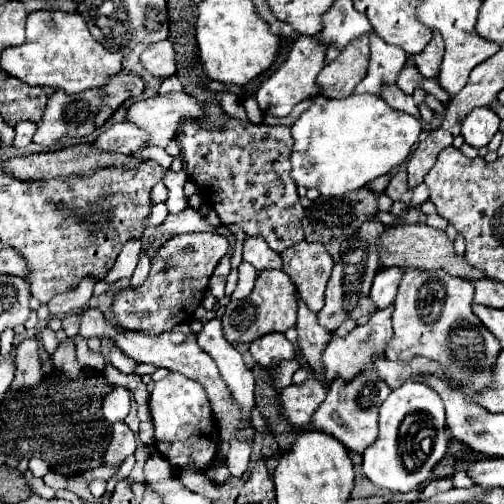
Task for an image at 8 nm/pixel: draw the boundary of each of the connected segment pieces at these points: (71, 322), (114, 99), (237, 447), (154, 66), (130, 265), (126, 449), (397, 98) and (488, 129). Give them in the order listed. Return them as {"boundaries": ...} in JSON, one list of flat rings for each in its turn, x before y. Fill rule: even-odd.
{"boundaries":[[[70,314,62,320,62,328,66,332,66,336,76,336,78,334,78,326,80,326,80,316,78,314]],[[118,74,108,80,104,86,106,90,106,104,102,106,102,112,96,116,96,126,104,126,106,120,112,118,112,114,130,98,136,98,144,92,146,84,142,76,138,74]],[[230,440,230,452,226,456,226,464,232,472,232,476,242,476,248,470,248,462,250,462,250,452,252,448,248,448,250,442,246,440]],[[170,40,156,42,144,50,144,68,160,78,168,78,176,72,176,62,174,62,174,48]],[[134,238,130,242,126,242,120,256,116,258,114,268,108,272,104,282,116,282,120,278,132,278,132,274,138,266,138,260,140,260,140,252,142,252,140,250,140,238]],[[116,422,114,426,114,434,112,434,112,442,104,454,104,464,106,466,116,466,116,470,120,468,120,464,134,454,136,450,136,436,134,432,126,426,126,422]],[[396,84,390,86,390,88,386,88,386,92,382,94,382,98,384,98,384,102,386,102,390,108,400,110,400,112,406,112,406,114,412,114,414,118,420,118,418,106,416,106,416,102,412,100,412,96,404,94]],[[474,108,462,124,462,136,466,144,482,148,490,144,498,128,500,128,500,118,492,108]]]}

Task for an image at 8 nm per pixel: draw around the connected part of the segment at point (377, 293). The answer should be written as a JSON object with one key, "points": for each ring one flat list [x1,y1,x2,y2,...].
{"points":[[382,268,376,274,370,298,378,304,380,310,386,308,394,300,398,286,400,286,400,280,402,280,402,274,404,274,402,268]]}

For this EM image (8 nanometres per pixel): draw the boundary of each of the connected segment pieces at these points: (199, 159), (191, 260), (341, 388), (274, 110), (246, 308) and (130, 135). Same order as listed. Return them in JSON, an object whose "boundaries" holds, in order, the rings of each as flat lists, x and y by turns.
{"boundaries":[[[230,118,224,130,202,122,184,122,180,132,182,160,188,178,214,208,222,224,238,224,248,236,264,236,274,252,282,252,304,238,304,208,290,178,292,136,288,126,250,124]],[[210,232,180,234,168,240,152,258,152,270,146,282,140,288,126,288,114,296,112,312,118,326,158,336,160,332,172,330,176,324,190,322,196,308,204,300,208,280,224,252,224,236]],[[362,372,350,382,334,380,330,390,327,391,326,400,314,414,314,420,308,428,324,430,338,438,348,450,362,454,370,444,374,444,378,436,378,410,382,402,390,396,390,388,384,380,378,378,376,372]],[[298,38,290,50,290,56,286,58,286,62,266,80,262,82,262,86,256,92,256,100,258,106,262,110,262,114,270,114,270,116,288,116,292,112,292,108,312,96,320,94,320,86,316,84,316,76,320,74,320,70,326,66,326,46,318,40,318,38]],[[264,270,258,274,254,290,246,300,232,300,226,306,226,314,222,316,224,336,232,344,240,342,254,342,256,338,270,334,270,332,286,332,288,328,296,326,296,288,292,280,282,270]],[[122,122,114,124,110,130,102,132,98,136,98,146,108,152,122,152,122,154,134,154,148,144,148,132,138,128,136,124]]]}

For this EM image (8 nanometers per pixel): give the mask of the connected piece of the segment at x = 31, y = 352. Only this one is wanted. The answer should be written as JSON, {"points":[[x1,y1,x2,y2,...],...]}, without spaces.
{"points":[[36,338,24,340,16,348,14,364,16,364,16,376,14,376,14,382,12,382,14,390,32,388,32,386,38,386,42,382,42,362,40,362]]}

